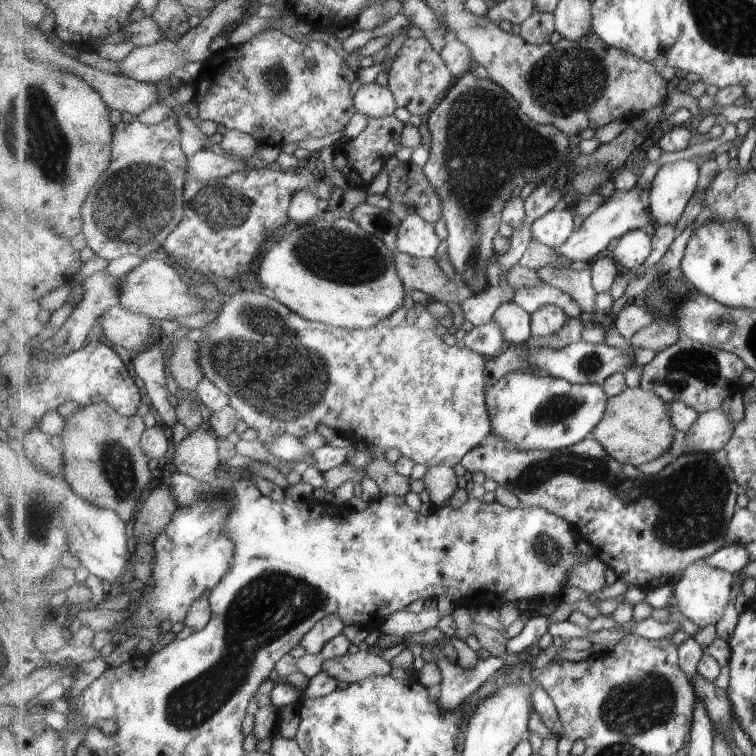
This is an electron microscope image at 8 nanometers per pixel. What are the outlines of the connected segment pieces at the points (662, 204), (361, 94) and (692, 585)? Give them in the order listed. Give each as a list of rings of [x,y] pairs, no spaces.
[[[690,159],[677,161],[664,165],[657,173],[650,195],[651,212],[656,222],[656,226],[671,224],[677,226],[681,218],[685,215],[690,201],[699,191],[701,162],[690,162]]]
[[[376,83],[363,85],[355,95],[355,105],[368,119],[383,119],[393,115],[399,104],[395,92],[388,86]]]
[[[699,560],[692,564],[684,574],[676,588],[679,610],[696,624],[706,628],[712,624],[720,624],[729,610],[730,603],[736,598],[736,576],[734,573],[716,568]]]

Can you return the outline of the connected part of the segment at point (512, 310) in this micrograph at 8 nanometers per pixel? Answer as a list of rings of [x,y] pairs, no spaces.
[[[515,300],[500,305],[495,312],[495,319],[503,327],[506,338],[512,345],[524,345],[535,335],[533,314]]]

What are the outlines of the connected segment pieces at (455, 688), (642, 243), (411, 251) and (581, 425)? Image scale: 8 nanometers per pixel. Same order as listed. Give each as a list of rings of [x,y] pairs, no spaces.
[[[438,650],[437,662],[442,672],[442,688],[440,702],[443,709],[457,709],[472,694],[476,694],[492,674],[506,665],[500,657],[479,658],[479,661],[470,668],[464,668],[459,663],[451,662],[450,658]]]
[[[640,229],[629,232],[609,252],[611,257],[623,264],[630,272],[642,266],[654,252],[652,230]]]
[[[409,213],[403,219],[397,238],[397,250],[419,259],[438,256],[442,240],[436,234],[436,229],[436,225],[421,214]]]
[[[538,372],[512,373],[487,388],[493,434],[500,435],[508,443],[515,443],[521,451],[562,451],[593,436],[595,428],[605,417],[609,397],[602,385],[576,384]]]

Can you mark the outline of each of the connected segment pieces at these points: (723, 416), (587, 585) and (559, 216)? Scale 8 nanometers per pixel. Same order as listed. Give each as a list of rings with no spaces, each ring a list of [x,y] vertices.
[[[714,409],[705,413],[701,413],[698,422],[695,427],[691,428],[691,431],[687,434],[687,438],[693,443],[691,447],[687,449],[688,453],[717,453],[722,449],[726,449],[728,443],[732,440],[735,433],[734,422],[730,420],[730,414],[724,412],[721,409]]]
[[[592,558],[581,561],[580,565],[571,573],[571,586],[583,588],[591,595],[606,590],[609,584],[608,571],[611,568],[601,559]]]
[[[556,208],[532,225],[537,239],[553,249],[559,249],[572,238],[576,230],[576,214]]]

